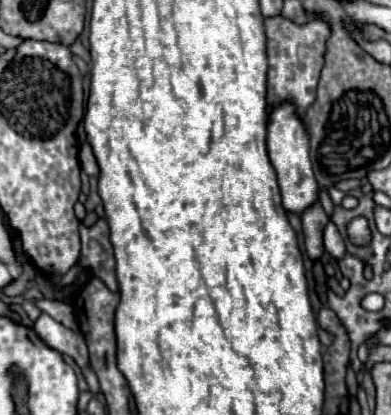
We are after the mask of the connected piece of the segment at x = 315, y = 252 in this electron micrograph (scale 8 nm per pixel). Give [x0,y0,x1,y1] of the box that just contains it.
[301,202,329,260]

